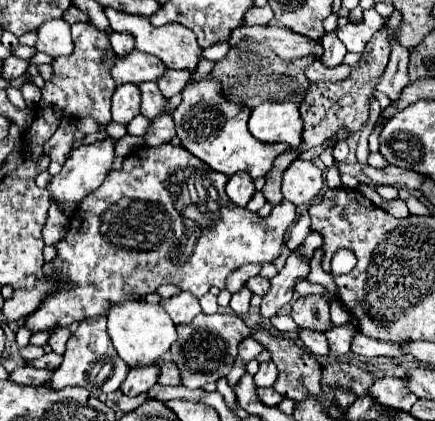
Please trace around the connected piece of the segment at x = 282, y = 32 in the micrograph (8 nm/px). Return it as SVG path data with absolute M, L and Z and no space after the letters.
M279 26L237 28L231 34L231 44L235 46L241 38L247 38L247 36L257 42L267 44L283 60L293 60L293 58L303 58L303 56L315 56L315 58L323 56L323 46L319 40L311 40L287 28L279 28Z

